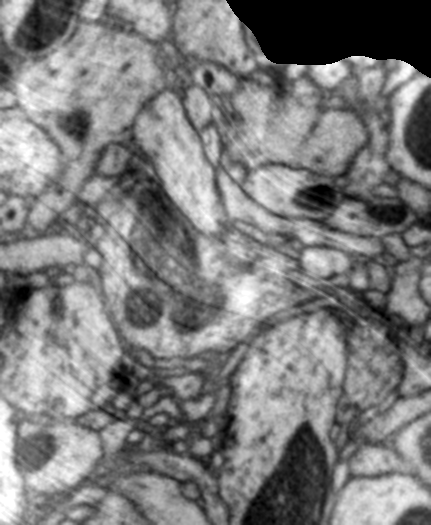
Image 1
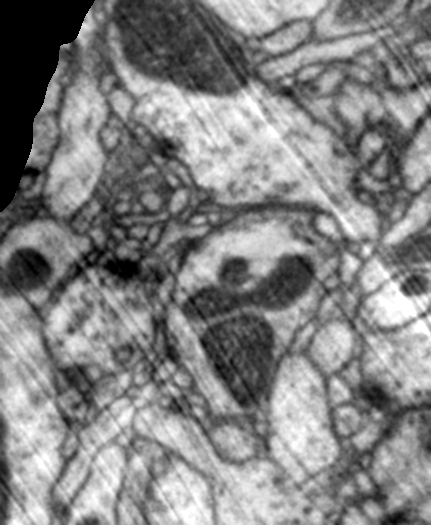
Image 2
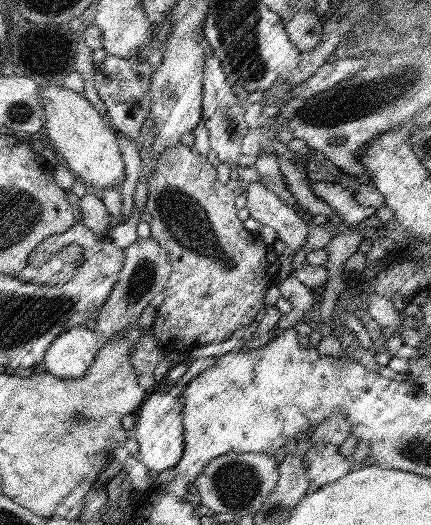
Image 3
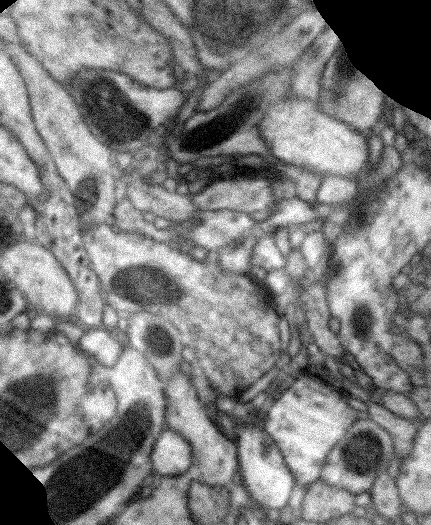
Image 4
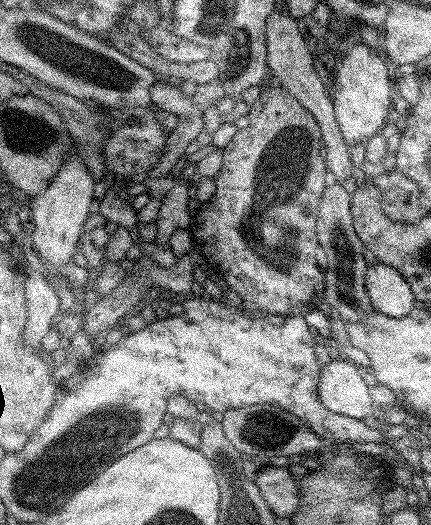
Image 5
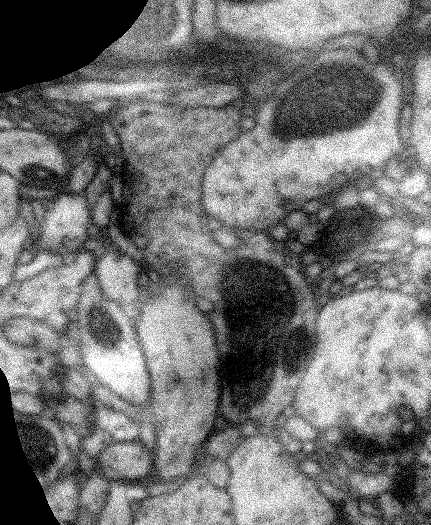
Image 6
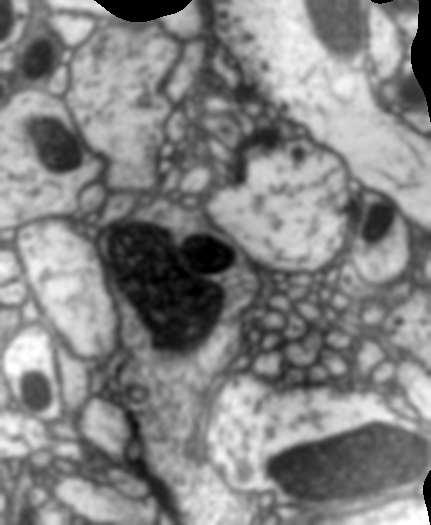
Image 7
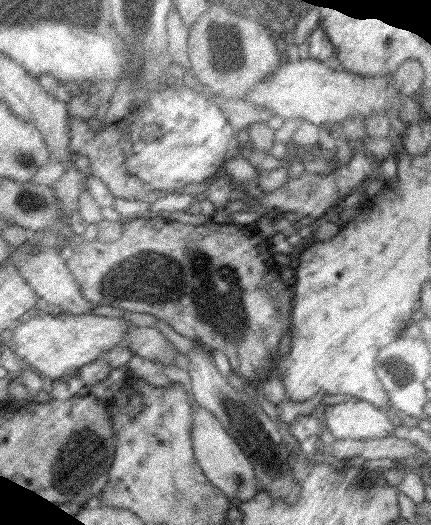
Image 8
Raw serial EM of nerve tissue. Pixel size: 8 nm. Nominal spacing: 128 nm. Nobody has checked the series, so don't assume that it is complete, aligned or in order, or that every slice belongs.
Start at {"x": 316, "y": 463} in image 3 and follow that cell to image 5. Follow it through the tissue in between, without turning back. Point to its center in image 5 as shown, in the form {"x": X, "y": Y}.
{"x": 189, "y": 431}

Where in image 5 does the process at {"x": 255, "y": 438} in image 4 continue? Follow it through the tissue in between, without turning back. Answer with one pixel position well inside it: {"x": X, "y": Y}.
{"x": 343, "y": 390}

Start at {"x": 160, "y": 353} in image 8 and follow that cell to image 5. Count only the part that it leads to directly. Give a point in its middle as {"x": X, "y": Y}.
{"x": 287, "y": 54}

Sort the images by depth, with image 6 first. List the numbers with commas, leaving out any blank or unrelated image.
6, 7, 1, 2, 8, 5, 3, 4

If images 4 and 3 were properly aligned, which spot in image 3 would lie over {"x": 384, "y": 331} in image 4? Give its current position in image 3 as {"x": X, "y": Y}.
{"x": 366, "y": 359}

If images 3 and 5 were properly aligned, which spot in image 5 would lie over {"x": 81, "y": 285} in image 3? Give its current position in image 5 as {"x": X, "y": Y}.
{"x": 380, "y": 229}

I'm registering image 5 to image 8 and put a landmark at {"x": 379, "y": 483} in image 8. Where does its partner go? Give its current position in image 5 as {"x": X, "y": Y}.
{"x": 429, "y": 432}

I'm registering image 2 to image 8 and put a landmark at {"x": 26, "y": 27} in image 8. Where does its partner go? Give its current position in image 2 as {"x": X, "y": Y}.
{"x": 11, "y": 475}

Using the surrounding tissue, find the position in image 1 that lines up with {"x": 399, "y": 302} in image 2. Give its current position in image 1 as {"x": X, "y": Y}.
{"x": 290, "y": 193}

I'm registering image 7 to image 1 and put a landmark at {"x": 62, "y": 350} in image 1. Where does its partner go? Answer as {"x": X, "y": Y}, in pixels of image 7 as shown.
{"x": 292, "y": 205}

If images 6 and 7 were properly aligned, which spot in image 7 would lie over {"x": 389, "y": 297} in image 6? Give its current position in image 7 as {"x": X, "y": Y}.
{"x": 329, "y": 249}

